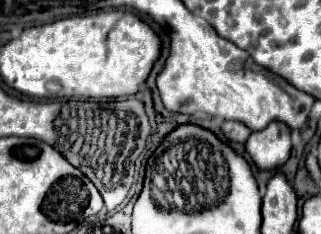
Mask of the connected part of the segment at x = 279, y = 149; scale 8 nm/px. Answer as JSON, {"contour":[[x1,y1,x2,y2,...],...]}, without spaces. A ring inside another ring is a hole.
{"contour":[[270,123,260,133,252,133,244,149,258,169,278,169,290,157,290,129,284,123]]}

